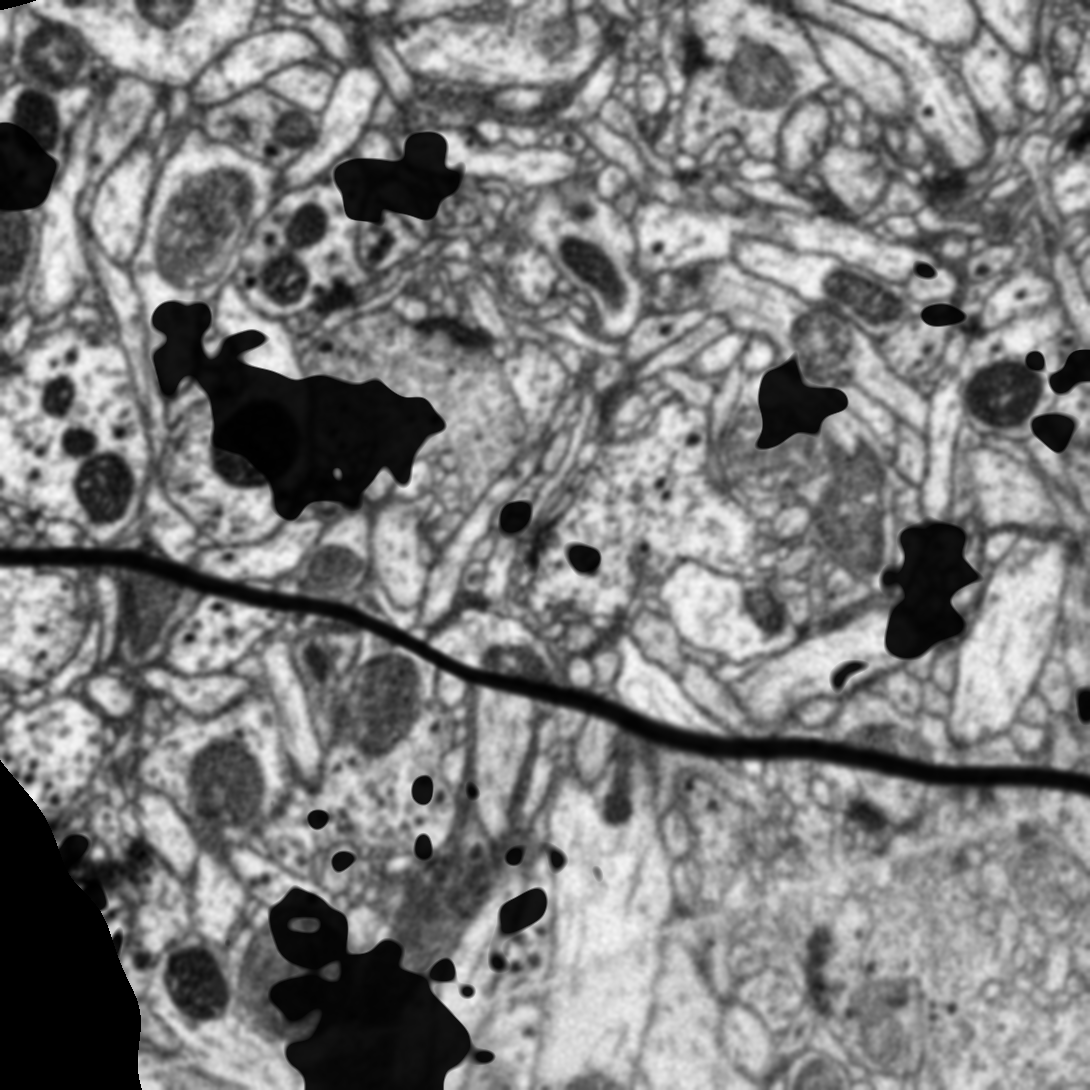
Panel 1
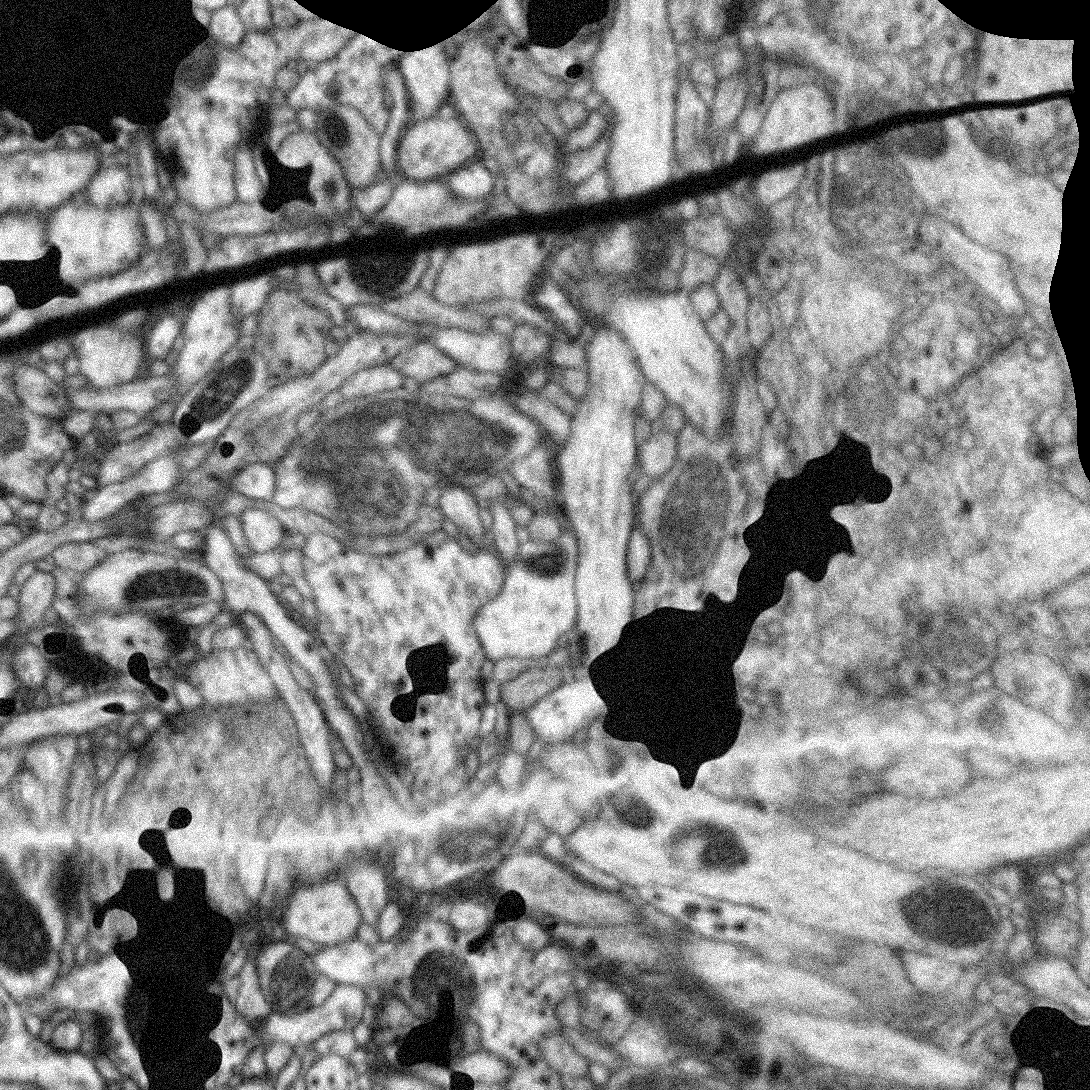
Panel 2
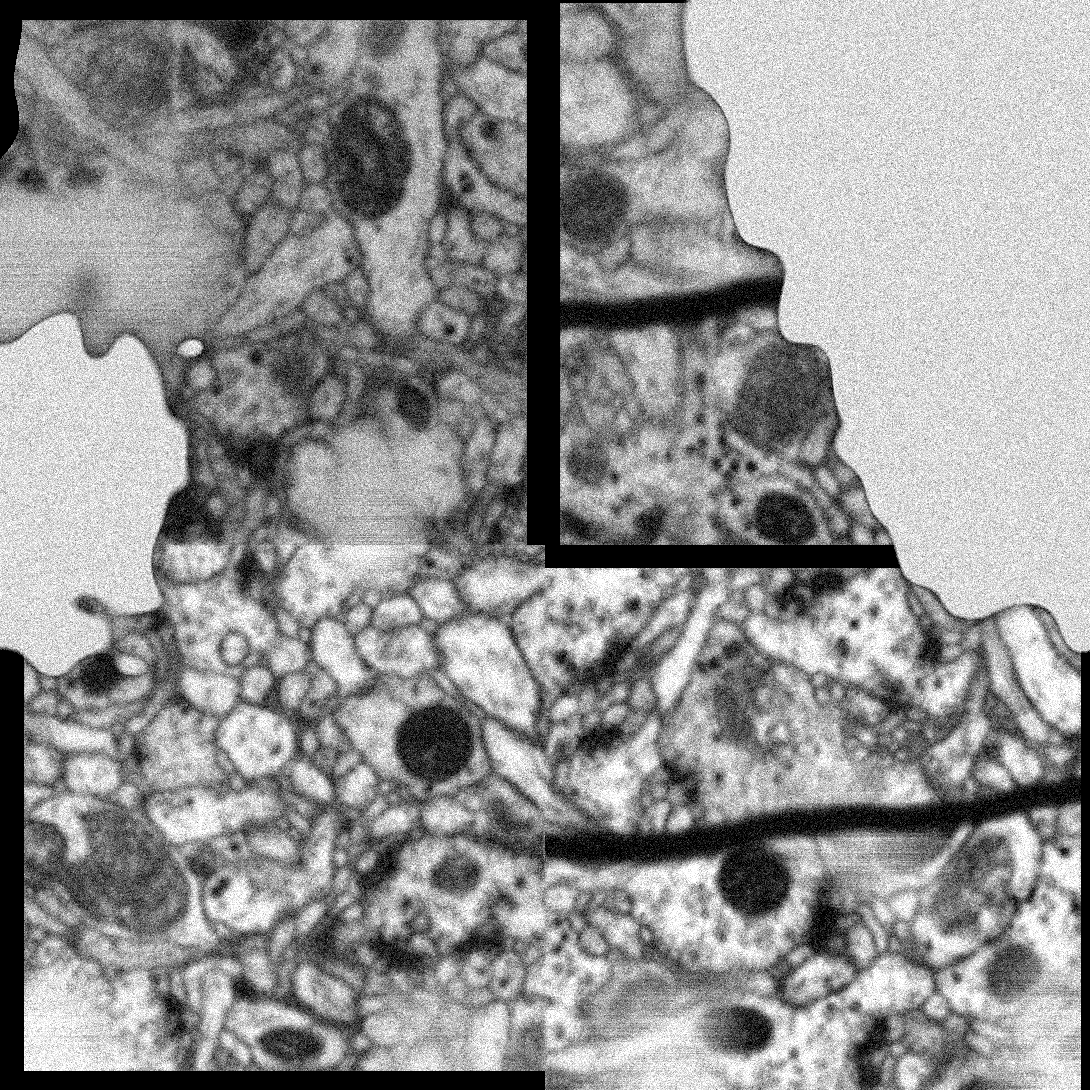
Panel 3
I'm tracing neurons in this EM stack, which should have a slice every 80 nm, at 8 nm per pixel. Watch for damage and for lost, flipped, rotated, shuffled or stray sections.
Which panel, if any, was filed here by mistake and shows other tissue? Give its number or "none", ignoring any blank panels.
none

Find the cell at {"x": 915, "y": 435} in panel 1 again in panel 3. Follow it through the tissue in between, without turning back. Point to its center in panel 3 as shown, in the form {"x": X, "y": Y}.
{"x": 43, "y": 764}

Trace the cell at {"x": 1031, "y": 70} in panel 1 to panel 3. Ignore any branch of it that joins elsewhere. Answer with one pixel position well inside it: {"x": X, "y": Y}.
{"x": 400, "y": 611}

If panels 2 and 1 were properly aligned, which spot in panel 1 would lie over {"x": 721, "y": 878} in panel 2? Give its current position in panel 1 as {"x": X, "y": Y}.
{"x": 579, "y": 920}

